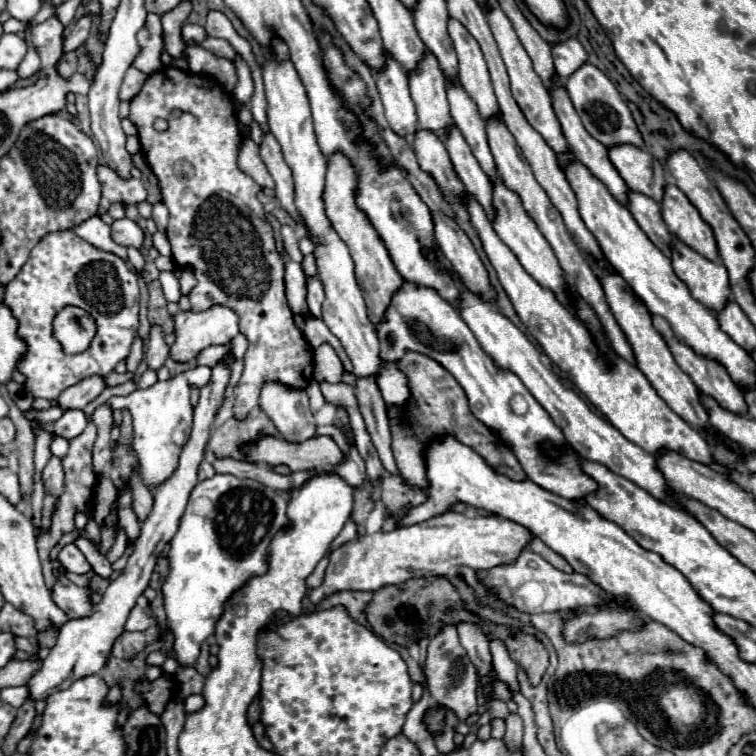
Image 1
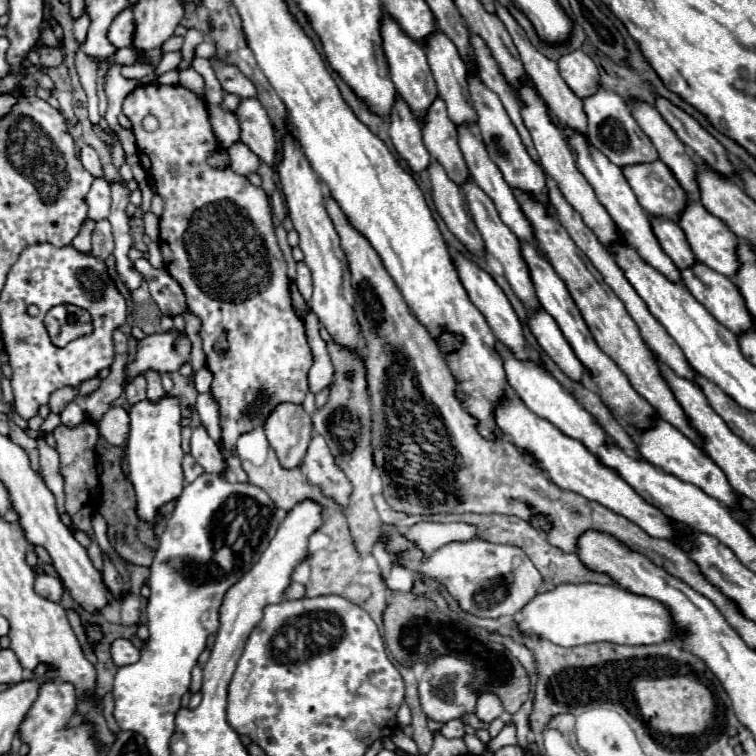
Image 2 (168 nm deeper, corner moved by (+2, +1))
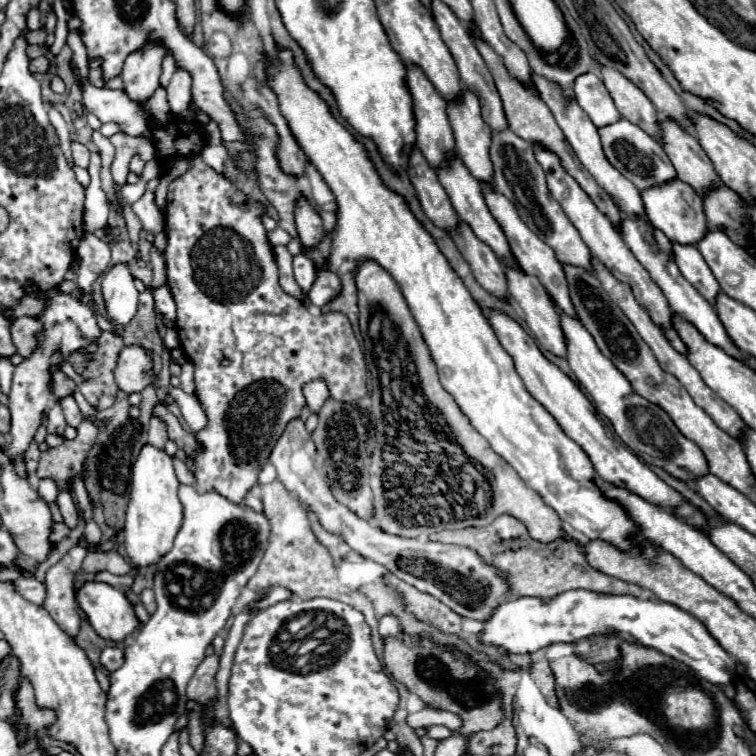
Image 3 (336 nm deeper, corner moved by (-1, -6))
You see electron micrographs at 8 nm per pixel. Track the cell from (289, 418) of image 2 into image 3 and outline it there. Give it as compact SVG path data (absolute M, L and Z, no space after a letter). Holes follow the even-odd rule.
M299 418L287 424L283 436L275 444L275 450L271 452L271 462L277 470L277 478L281 480L281 484L289 492L295 492L295 496L311 512L317 514L321 526L327 532L339 536L349 548L357 550L361 556L385 566L403 582L435 596L453 612L483 622L483 618L487 618L487 614L491 614L491 610L495 610L499 602L513 598L511 586L507 586L507 582L503 582L503 578L499 578L499 574L495 574L495 570L491 570L491 566L487 566L473 550L431 540L423 540L421 548L419 538L395 538L393 534L383 534L383 530L379 530L375 522L361 520L347 506L339 504L333 498L329 484L325 482L325 478L319 476L315 468L315 444L311 442L311 434L305 430L305 424Z

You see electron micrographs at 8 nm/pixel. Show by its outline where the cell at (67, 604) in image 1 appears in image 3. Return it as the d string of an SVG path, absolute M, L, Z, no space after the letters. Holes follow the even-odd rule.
M21 574L17 580L13 580L13 586L17 588L17 592L19 592L25 600L29 600L29 602L33 602L33 604L43 604L43 600L45 600L45 584L41 584L41 582L35 580L33 576Z

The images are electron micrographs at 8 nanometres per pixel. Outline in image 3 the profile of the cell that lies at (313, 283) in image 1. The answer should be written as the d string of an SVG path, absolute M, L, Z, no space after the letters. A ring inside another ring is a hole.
M299 254L293 258L293 274L295 274L295 280L297 284L303 288L303 292L307 294L309 288L313 286L315 282L315 264L311 258Z

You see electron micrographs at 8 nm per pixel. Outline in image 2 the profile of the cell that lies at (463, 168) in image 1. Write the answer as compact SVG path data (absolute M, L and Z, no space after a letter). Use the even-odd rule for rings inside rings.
M472 177L466 179L466 183L464 183L462 189L464 189L466 201L468 201L468 209L470 209L472 217L474 217L474 223L476 223L476 227L478 227L482 239L484 239L486 251L492 253L492 255L504 265L506 279L508 279L508 283L512 285L512 289L514 289L514 293L518 295L518 299L520 299L528 309L538 307L538 299L536 299L536 295L534 295L534 287L532 287L532 281L530 281L530 273L528 273L528 267L526 267L526 263L524 263L524 259L522 259L522 253L520 253L518 237L502 223L502 219L500 219L500 215L498 215L494 203L492 203L492 199L474 183Z

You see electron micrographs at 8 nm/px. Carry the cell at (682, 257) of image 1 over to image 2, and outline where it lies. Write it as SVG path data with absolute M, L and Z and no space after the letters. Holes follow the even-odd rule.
M696 261L692 267L682 269L680 277L682 277L682 283L688 287L688 291L714 315L714 319L720 321L724 327L728 327L732 333L740 335L744 331L754 329L752 317L748 315L748 311L744 311L744 299L740 299L740 291L736 291L736 285L726 275L716 273L704 263Z

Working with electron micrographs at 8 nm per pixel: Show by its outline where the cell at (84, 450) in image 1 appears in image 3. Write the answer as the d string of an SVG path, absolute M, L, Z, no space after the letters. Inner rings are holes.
M83 420L77 428L75 440L63 440L61 446L41 452L37 476L39 478L53 478L57 486L63 490L69 480L79 478L85 468L87 454L95 442L97 428L91 420Z

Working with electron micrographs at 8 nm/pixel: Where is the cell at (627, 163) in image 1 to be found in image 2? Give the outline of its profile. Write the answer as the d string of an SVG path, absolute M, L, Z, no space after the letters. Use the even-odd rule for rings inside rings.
M662 161L628 165L622 169L622 173L646 213L664 215L676 221L688 203L682 187Z

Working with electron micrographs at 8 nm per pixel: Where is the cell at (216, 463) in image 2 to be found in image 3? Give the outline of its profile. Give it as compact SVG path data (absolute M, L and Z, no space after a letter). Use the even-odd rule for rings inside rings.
M157 402L153 406L153 416L159 418L167 426L169 440L173 440L177 444L177 448L183 448L191 458L195 458L195 450L199 450L199 444L195 442L195 434L193 432L185 432L181 428L179 420L175 418L175 414L171 414L163 402Z

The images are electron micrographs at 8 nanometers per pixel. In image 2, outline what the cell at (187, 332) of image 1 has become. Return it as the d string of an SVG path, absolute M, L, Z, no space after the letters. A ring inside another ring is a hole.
M172 327L170 331L162 331L156 335L148 335L138 343L136 361L126 367L126 379L134 379L136 375L144 375L148 369L156 369L160 373L178 371L190 359L190 339L184 331Z

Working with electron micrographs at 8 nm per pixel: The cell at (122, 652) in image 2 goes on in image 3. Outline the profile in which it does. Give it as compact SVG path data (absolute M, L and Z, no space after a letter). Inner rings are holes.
M105 648L103 652L101 652L101 666L105 668L105 670L109 670L109 672L115 672L121 664L123 664L123 650L121 648Z

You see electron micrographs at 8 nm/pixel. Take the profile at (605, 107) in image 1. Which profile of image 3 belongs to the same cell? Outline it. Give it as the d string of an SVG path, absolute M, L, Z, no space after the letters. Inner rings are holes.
M621 118L617 124L601 128L599 136L601 136L601 144L603 144L605 156L611 162L611 166L617 168L639 190L661 186L661 184L677 178L677 172L671 166L671 160L667 158L667 154L663 154L663 148L659 146L659 142L653 136L649 136L645 130L631 124L629 120Z

